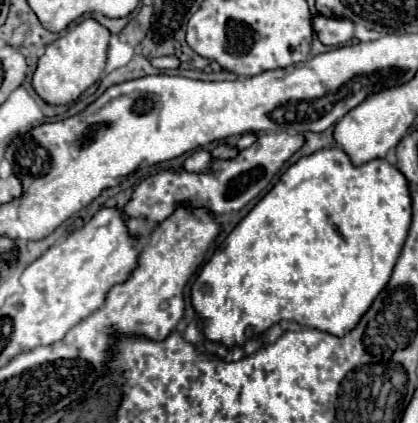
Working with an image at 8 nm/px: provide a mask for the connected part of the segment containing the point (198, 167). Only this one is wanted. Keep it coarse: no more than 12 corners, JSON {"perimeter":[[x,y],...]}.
{"perimeter":[[200,149],[182,163],[188,173],[208,173],[212,155]]}

